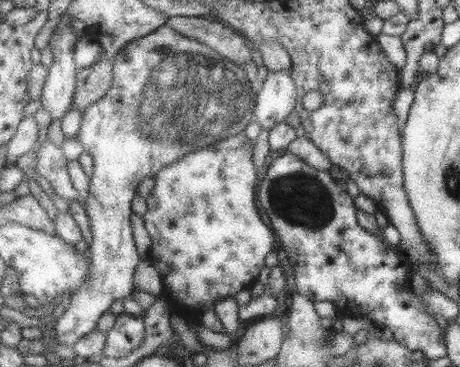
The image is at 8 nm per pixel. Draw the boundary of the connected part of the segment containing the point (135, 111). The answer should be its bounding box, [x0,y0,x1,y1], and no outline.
[49,26,263,347]

